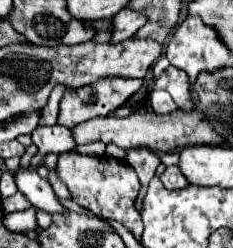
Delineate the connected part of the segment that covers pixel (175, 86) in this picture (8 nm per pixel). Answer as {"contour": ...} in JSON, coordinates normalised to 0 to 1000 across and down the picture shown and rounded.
{"contour":[[[730,266],[687,315],[670,315],[661,355],[730,371],[730,387],[747,395],[747,411],[764,419],[773,444],[833,444],[824,403],[815,403],[807,298],[790,298],[781,282],[755,282],[747,266]]]}

